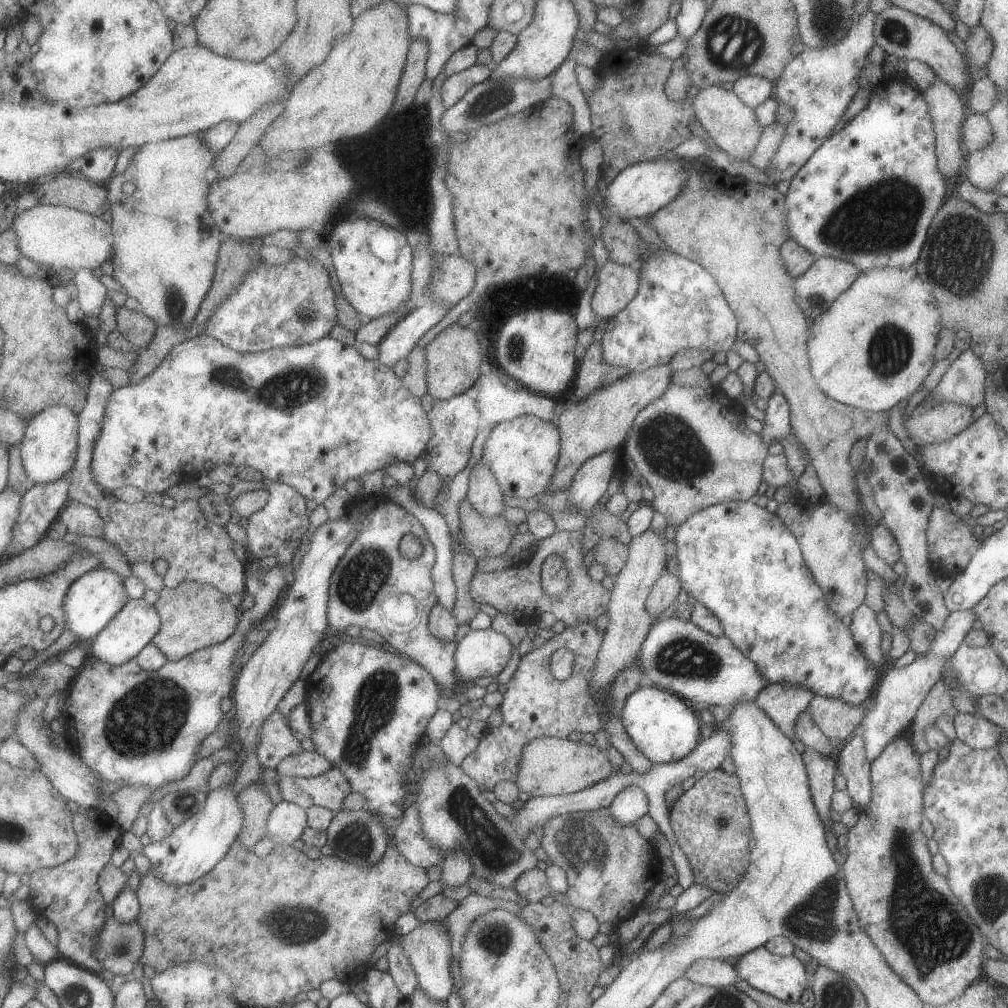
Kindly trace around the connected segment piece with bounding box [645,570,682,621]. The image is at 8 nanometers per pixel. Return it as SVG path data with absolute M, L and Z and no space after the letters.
M667 570L656 581L646 599L645 607L652 620L659 620L658 616L677 601L676 597L680 590L682 590L680 579Z

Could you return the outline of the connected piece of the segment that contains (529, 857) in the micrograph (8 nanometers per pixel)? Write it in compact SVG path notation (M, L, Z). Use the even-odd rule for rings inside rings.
M448 762L446 766L437 764L418 782L420 803L426 834L448 856L452 851L466 849L475 862L474 877L495 882L503 887L515 888L517 880L530 869L539 866L543 853L532 851L518 834L517 828L509 822L484 795L480 783L465 768Z

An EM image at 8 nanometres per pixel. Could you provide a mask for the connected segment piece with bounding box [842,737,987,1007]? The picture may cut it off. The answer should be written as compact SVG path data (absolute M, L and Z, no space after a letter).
M892 739L885 749L871 762L871 799L867 807L859 812L859 820L849 828L847 833L848 842L845 846L848 849L846 861L842 866L842 875L847 884L849 895L859 920L860 928L870 937L874 946L882 953L886 964L923 1000L924 1003L943 1007L950 1001L956 1000L972 983L978 982L984 977L982 965L984 958L984 946L987 944L986 937L978 928L978 925L971 919L967 910L962 908L962 904L956 900L954 892L948 886L948 880L938 876L932 867L932 856L928 851L927 838L923 835L921 822L923 816L923 792L925 786L922 784L920 774L920 754L906 740Z

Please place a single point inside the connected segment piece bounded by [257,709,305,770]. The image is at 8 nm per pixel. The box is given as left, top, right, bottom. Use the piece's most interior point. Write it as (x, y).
(279, 741)

